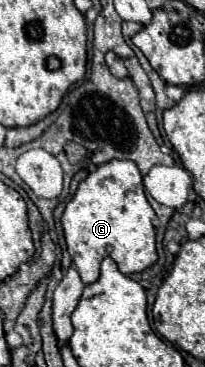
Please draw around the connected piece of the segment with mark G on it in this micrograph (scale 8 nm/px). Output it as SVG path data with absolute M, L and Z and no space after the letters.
M111 160L97 166L77 188L77 194L67 204L61 224L65 230L67 250L79 276L85 284L93 284L99 278L99 264L105 256L117 262L119 272L135 274L143 272L157 262L155 250L155 212L149 206L141 182L141 172L131 160Z

